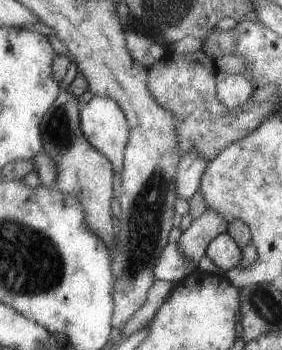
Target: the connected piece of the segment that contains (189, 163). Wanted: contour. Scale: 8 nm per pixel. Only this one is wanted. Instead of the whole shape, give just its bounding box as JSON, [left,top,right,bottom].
[174,152,209,200]

